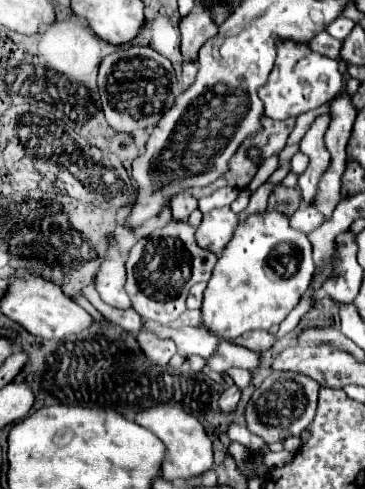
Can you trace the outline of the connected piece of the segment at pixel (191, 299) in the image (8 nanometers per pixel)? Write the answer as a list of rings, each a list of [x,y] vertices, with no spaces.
[[[201,282],[201,284],[195,284],[195,286],[189,290],[189,296],[187,296],[187,308],[201,308],[205,286],[207,286],[207,284]]]

